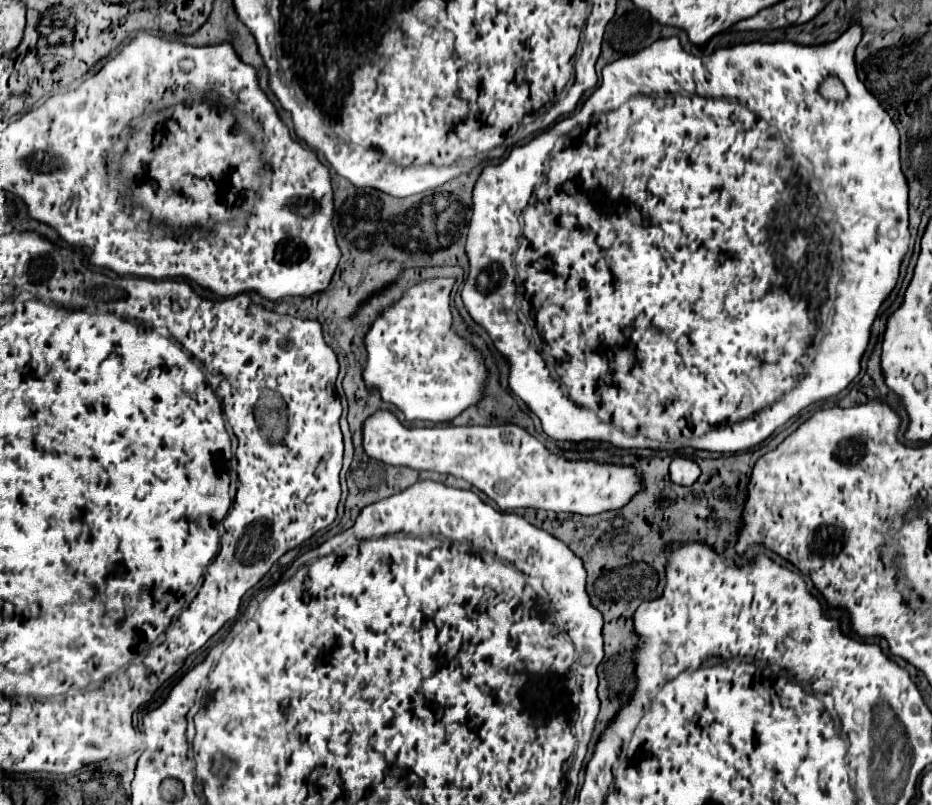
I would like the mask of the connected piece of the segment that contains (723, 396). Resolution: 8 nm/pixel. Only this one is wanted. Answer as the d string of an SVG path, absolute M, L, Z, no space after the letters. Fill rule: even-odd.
M852 22L850 28L838 40L828 42L824 46L812 46L810 48L810 46L798 46L798 44L790 44L790 42L774 42L774 44L750 42L750 44L738 44L738 46L732 46L732 48L720 48L720 50L716 50L710 56L692 56L692 54L684 52L682 46L680 46L680 40L676 36L660 38L660 40L652 42L648 48L644 48L644 50L640 50L636 54L622 56L622 58L606 64L602 68L602 84L586 98L582 108L578 108L570 116L558 120L552 128L548 128L546 132L538 134L528 144L516 146L504 162L500 162L496 166L486 166L482 170L482 174L480 174L476 186L474 186L474 198L472 198L472 218L470 218L468 240L466 240L466 252L468 252L468 260L470 260L470 274L468 274L466 282L464 282L464 290L462 290L464 298L462 300L464 300L466 310L474 318L474 322L482 324L488 330L496 350L510 360L512 368L510 368L508 384L510 384L512 392L516 396L520 396L532 408L532 412L540 418L542 428L544 428L544 432L550 438L554 438L558 442L606 440L606 442L612 442L618 448L676 450L676 448L682 448L682 446L692 446L692 448L710 450L710 452L742 452L742 450L750 450L752 446L756 446L762 440L766 440L778 426L782 426L788 418L792 418L800 408L806 408L806 406L810 406L810 404L814 404L818 400L824 400L824 398L830 398L836 392L842 392L848 386L848 382L858 376L860 358L862 358L862 354L864 354L864 350L868 346L868 338L870 338L870 326L872 326L872 322L874 322L884 298L896 286L898 272L900 272L900 262L902 262L902 258L904 258L904 254L908 250L908 240L910 240L910 232L908 232L908 186L906 186L906 178L904 178L904 174L900 170L900 134L896 132L896 126L892 124L892 118L884 112L884 108L880 104L876 104L876 98L870 92L866 92L864 84L856 76L854 50L856 50L856 46L858 46L858 42L862 38L862 32L864 32L864 28L858 22ZM830 74L836 74L842 80L842 84L846 86L848 96L842 104L824 100L818 94L818 88L820 88L822 80L828 78ZM778 132L782 134L782 138L786 136L788 146L792 149L792 158L795 160L796 166L794 166L792 158L786 154L786 146L784 146L784 142L782 142ZM801 169L808 169L806 176L803 175L803 172L800 172ZM832 208L834 208L838 224L842 228L842 232L838 234L838 240L842 244L842 258L838 258L838 254L836 254L836 220L834 220ZM520 310L524 312L524 316L528 318L530 326L534 328L534 344L540 346L540 348L534 348L532 342L526 338L524 324L522 324L522 320L518 316Z

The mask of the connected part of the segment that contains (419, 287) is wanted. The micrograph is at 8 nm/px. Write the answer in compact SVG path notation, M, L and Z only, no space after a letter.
M426 278L422 282L408 286L400 300L396 300L392 306L384 308L378 314L376 322L370 326L370 330L364 336L364 346L368 356L362 378L366 388L380 392L382 402L394 404L408 422L412 420L452 422L466 408L476 406L484 398L484 384L488 378L484 358L468 338L458 336L452 330L454 318L450 312L450 290L454 282L456 282L454 278Z

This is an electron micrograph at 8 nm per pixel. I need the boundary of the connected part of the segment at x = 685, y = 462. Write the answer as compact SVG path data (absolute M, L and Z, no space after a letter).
M674 458L670 464L670 480L682 486L690 486L698 480L700 466L690 458Z

